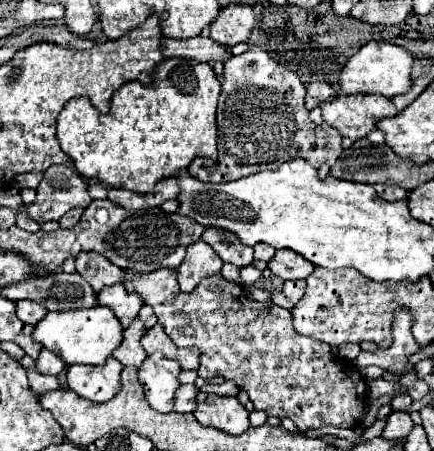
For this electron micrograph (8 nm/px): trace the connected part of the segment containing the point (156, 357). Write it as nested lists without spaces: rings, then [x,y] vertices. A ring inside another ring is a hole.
[[[161,352],[149,354],[141,368],[137,368],[137,380],[143,386],[153,410],[161,414],[171,412],[175,390],[179,388],[179,372],[179,362],[165,358]]]

